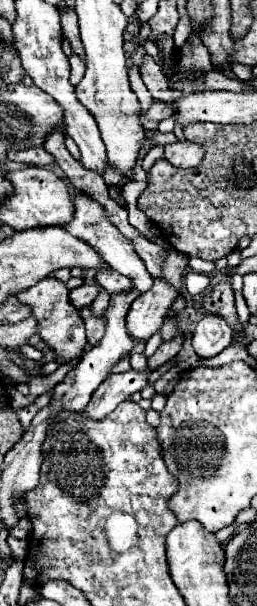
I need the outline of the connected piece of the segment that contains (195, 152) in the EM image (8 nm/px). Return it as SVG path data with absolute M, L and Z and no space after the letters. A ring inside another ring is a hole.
M175 142L165 146L165 160L177 168L195 168L205 156L205 148L195 142Z

